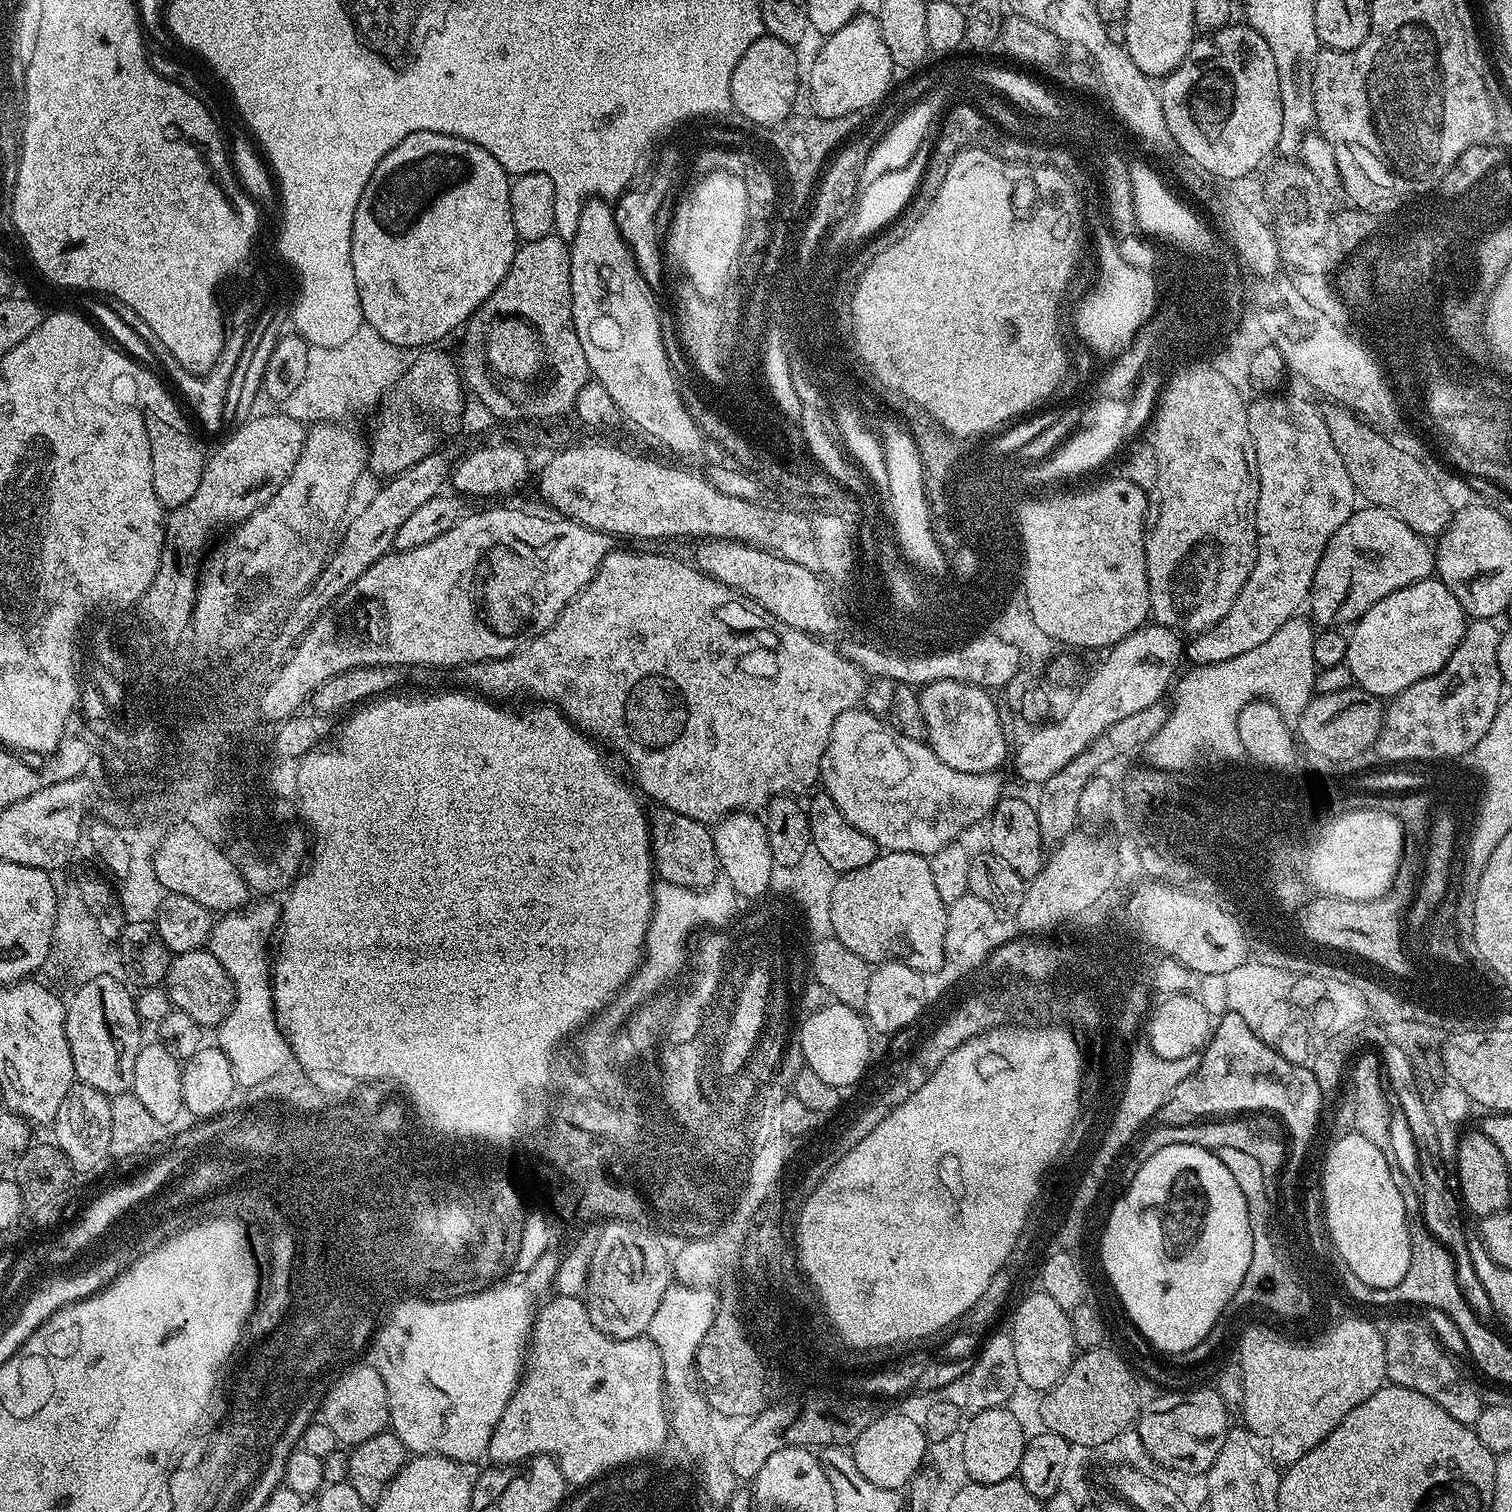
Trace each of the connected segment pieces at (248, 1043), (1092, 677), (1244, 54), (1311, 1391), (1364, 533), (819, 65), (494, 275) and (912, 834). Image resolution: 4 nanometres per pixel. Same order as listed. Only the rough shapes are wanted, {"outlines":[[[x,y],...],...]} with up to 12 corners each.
{"outlines":[[[280,904],[215,921],[206,947],[236,991],[215,1029],[236,1083],[280,1072],[288,1039],[268,1008],[264,955]],[[1145,623],[1103,653],[1057,724],[1014,748],[1039,786],[1159,702],[1186,648]],[[1197,35],[1163,79],[1173,145],[1221,181],[1279,149],[1270,46]],[[1350,1318],[1316,1348],[1259,1332],[1246,1422],[1298,1462],[1386,1383],[1384,1333]],[[1361,507],[1324,547],[1311,619],[1351,625],[1429,579],[1434,548]],[[875,15],[826,37],[806,78],[811,111],[865,111],[894,65]],[[415,132],[352,226],[378,335],[451,337],[514,262],[510,176]],[[857,706],[823,791],[884,852],[933,856],[1005,795]]]}

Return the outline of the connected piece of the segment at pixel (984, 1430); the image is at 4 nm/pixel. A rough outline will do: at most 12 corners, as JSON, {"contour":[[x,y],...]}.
{"contour":[[1011,1407],[967,1421],[962,1468],[977,1484],[1019,1473],[1026,1428]]}

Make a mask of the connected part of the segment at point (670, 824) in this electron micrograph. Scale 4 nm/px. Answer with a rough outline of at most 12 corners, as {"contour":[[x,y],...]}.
{"contour":[[659,807],[649,817],[653,869],[704,890],[718,875],[711,829]]}

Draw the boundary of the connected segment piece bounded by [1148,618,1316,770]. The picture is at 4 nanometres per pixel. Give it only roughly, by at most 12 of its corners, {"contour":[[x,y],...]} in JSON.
{"contour":[[1314,628],[1180,685],[1148,748],[1165,768],[1241,759],[1238,714],[1267,700],[1295,725],[1312,701]]}

